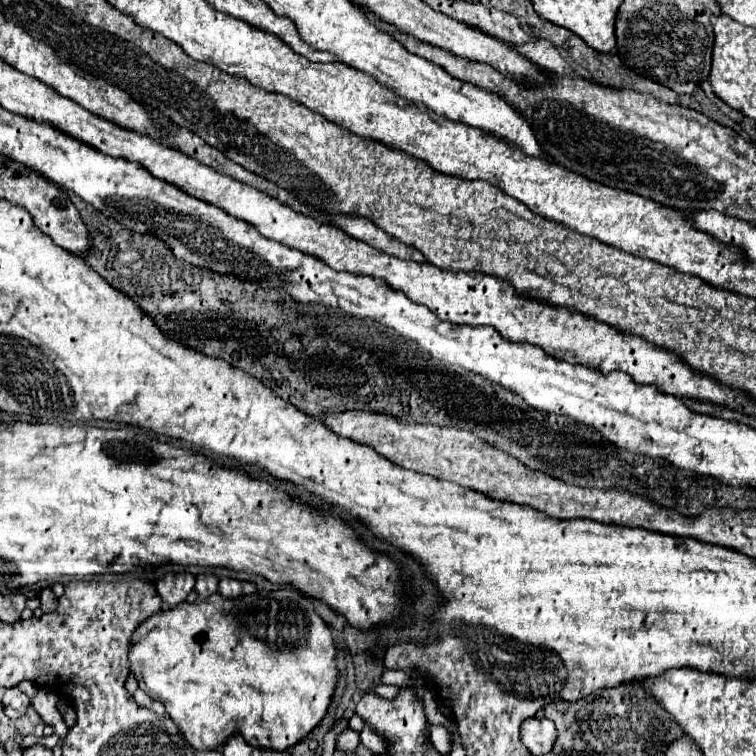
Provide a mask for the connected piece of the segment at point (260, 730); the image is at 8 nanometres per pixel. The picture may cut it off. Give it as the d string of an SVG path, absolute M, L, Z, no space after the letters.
M280 589L280 591L258 591L252 595L240 595L238 599L224 599L220 593L210 595L206 601L196 601L196 603L188 603L182 601L178 603L178 607L160 611L156 615L152 615L150 619L144 621L146 623L146 631L136 631L132 635L132 647L130 647L130 655L128 661L132 665L132 671L138 679L142 679L144 683L144 691L146 695L150 695L154 701L160 701L166 707L166 713L172 717L172 721L178 725L178 729L184 733L186 741L200 751L210 751L216 749L218 745L222 745L230 735L234 733L242 733L242 737L254 745L254 747L264 747L264 749L276 749L276 751L286 751L292 745L296 745L302 737L306 737L326 715L326 709L330 705L334 687L336 687L336 663L334 663L334 641L332 641L332 633L326 627L326 623L322 621L322 617L316 613L314 603L300 595L294 589Z

